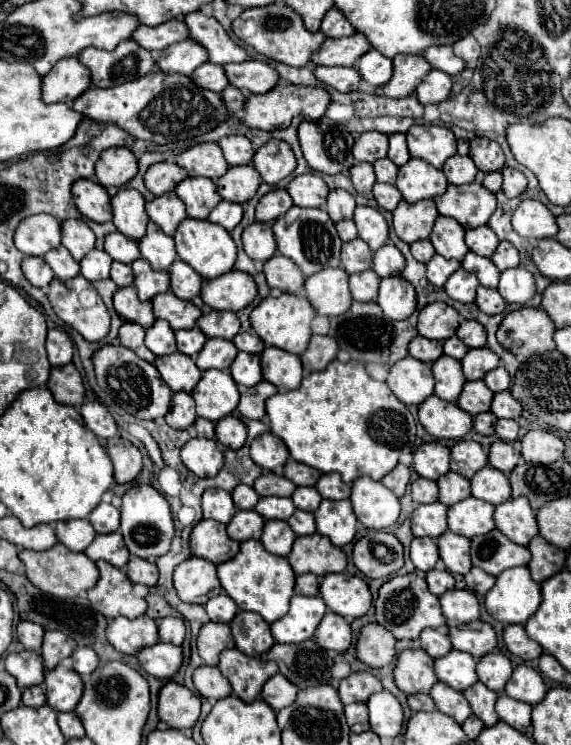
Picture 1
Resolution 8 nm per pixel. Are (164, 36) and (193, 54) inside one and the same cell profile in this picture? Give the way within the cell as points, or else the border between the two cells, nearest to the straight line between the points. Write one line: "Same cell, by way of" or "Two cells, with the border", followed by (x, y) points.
Two cells, with the border (153, 53), (162, 51), (164, 50), (164, 48), (167, 48), (172, 44), (183, 42), (184, 40), (189, 39)

